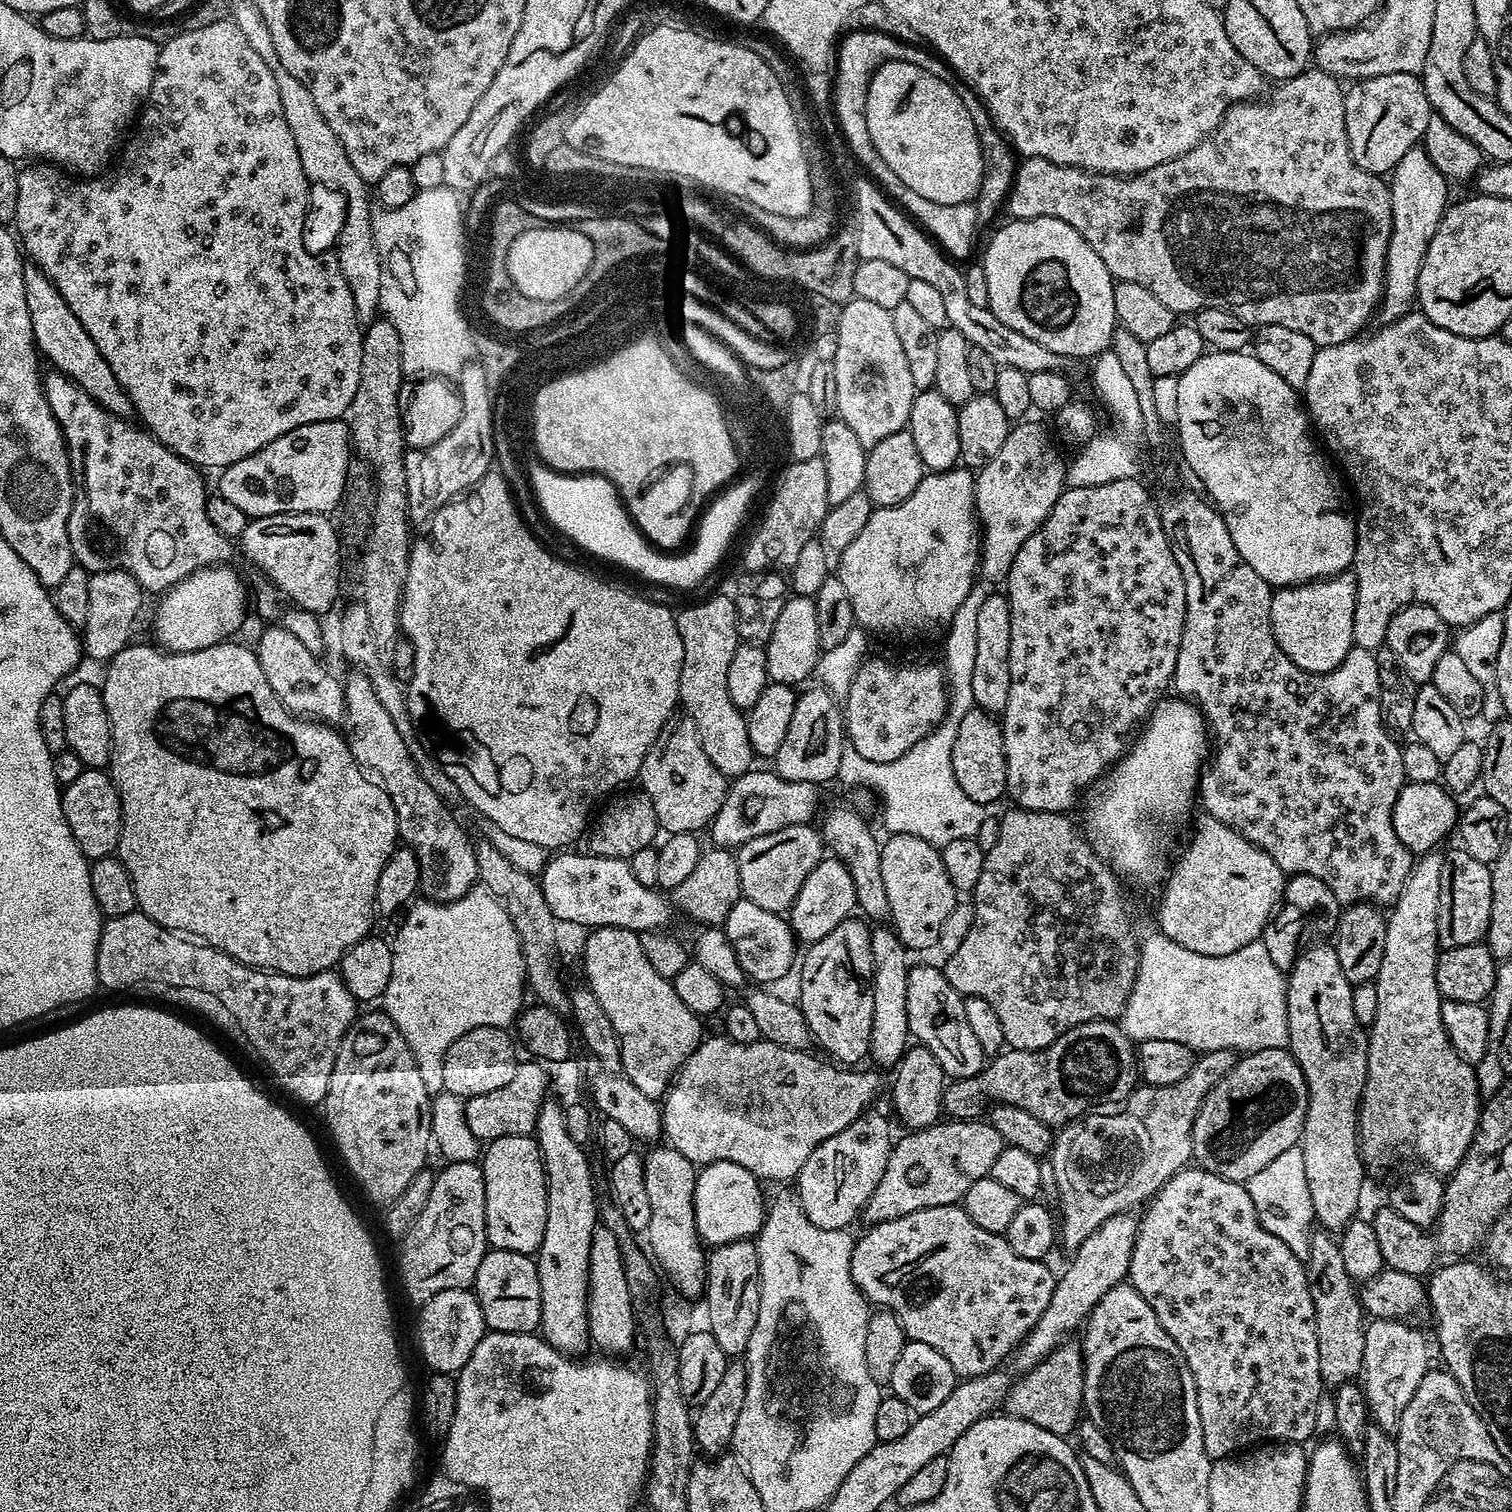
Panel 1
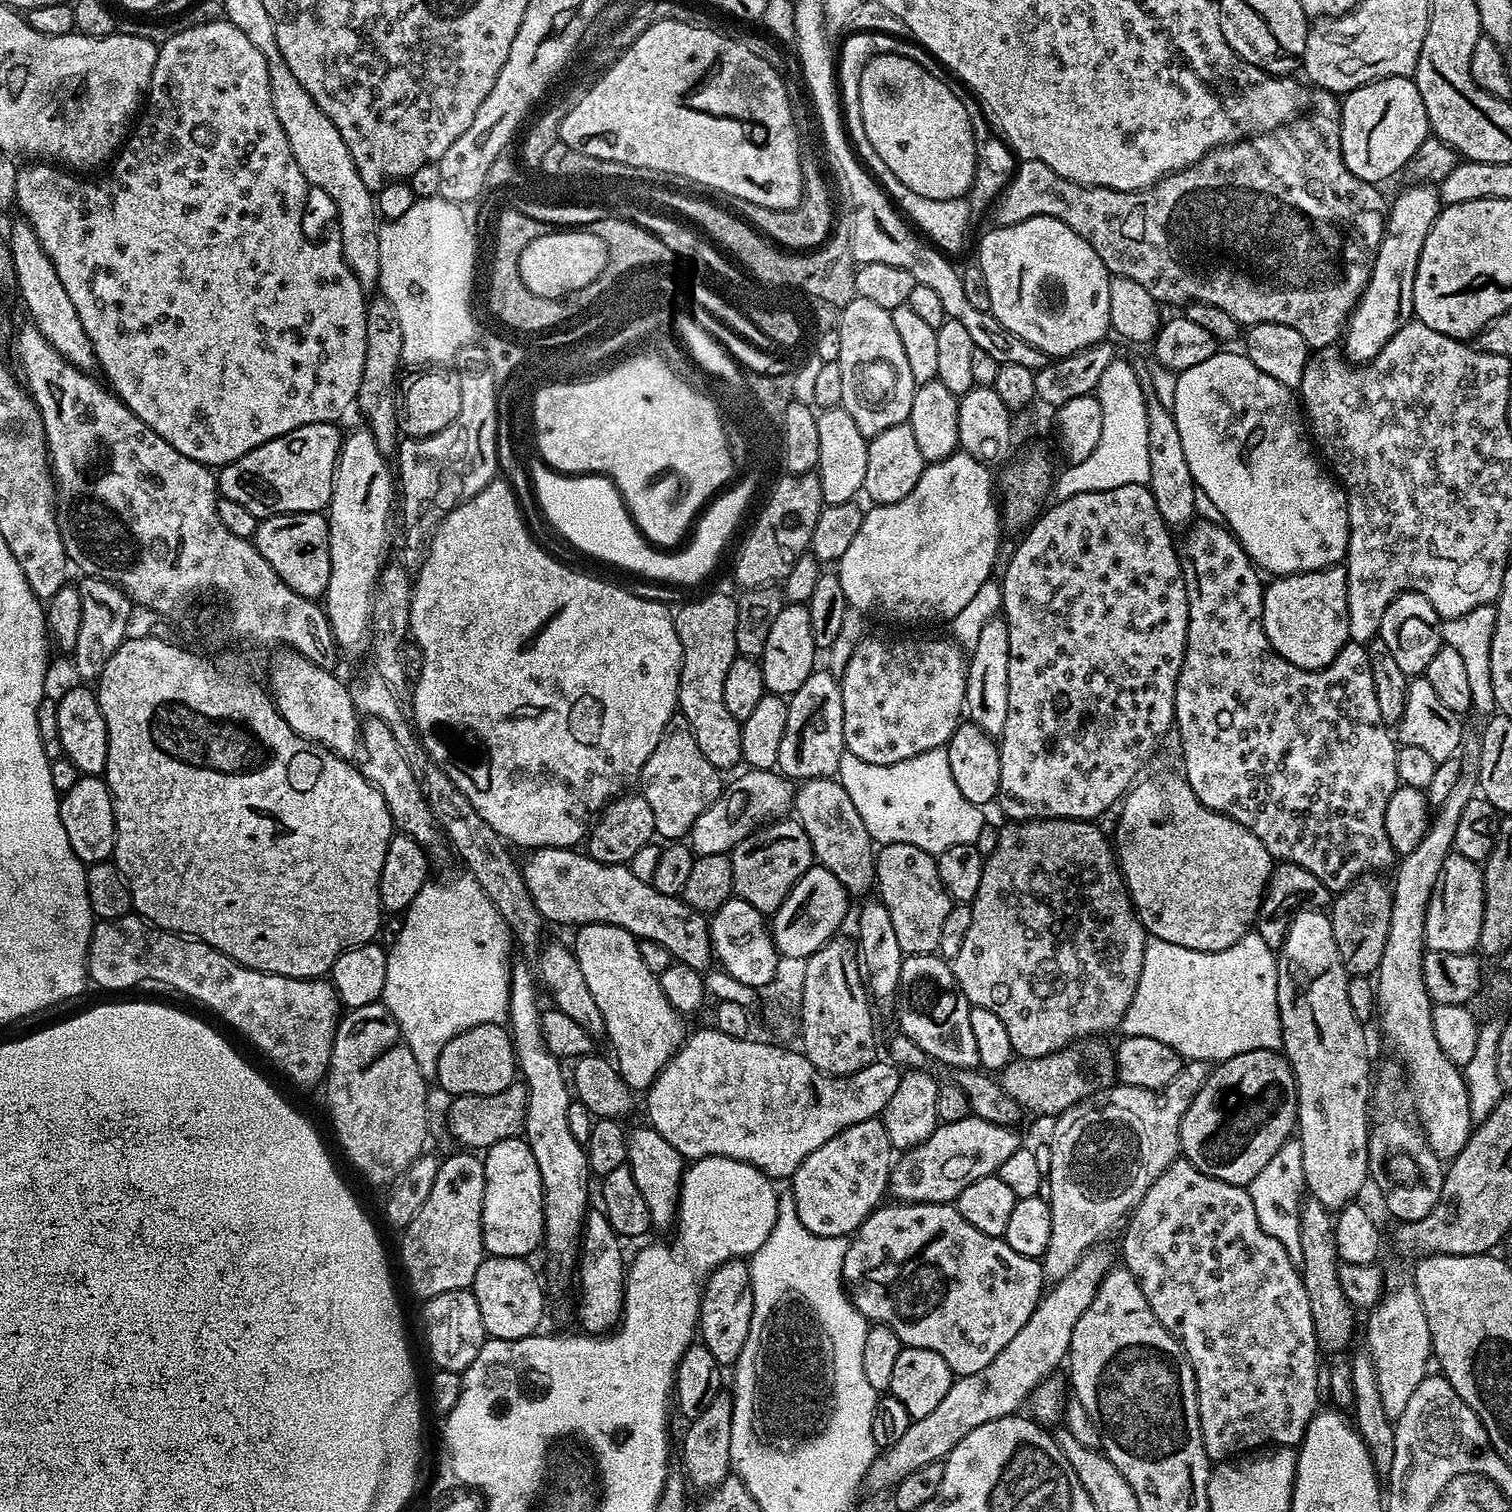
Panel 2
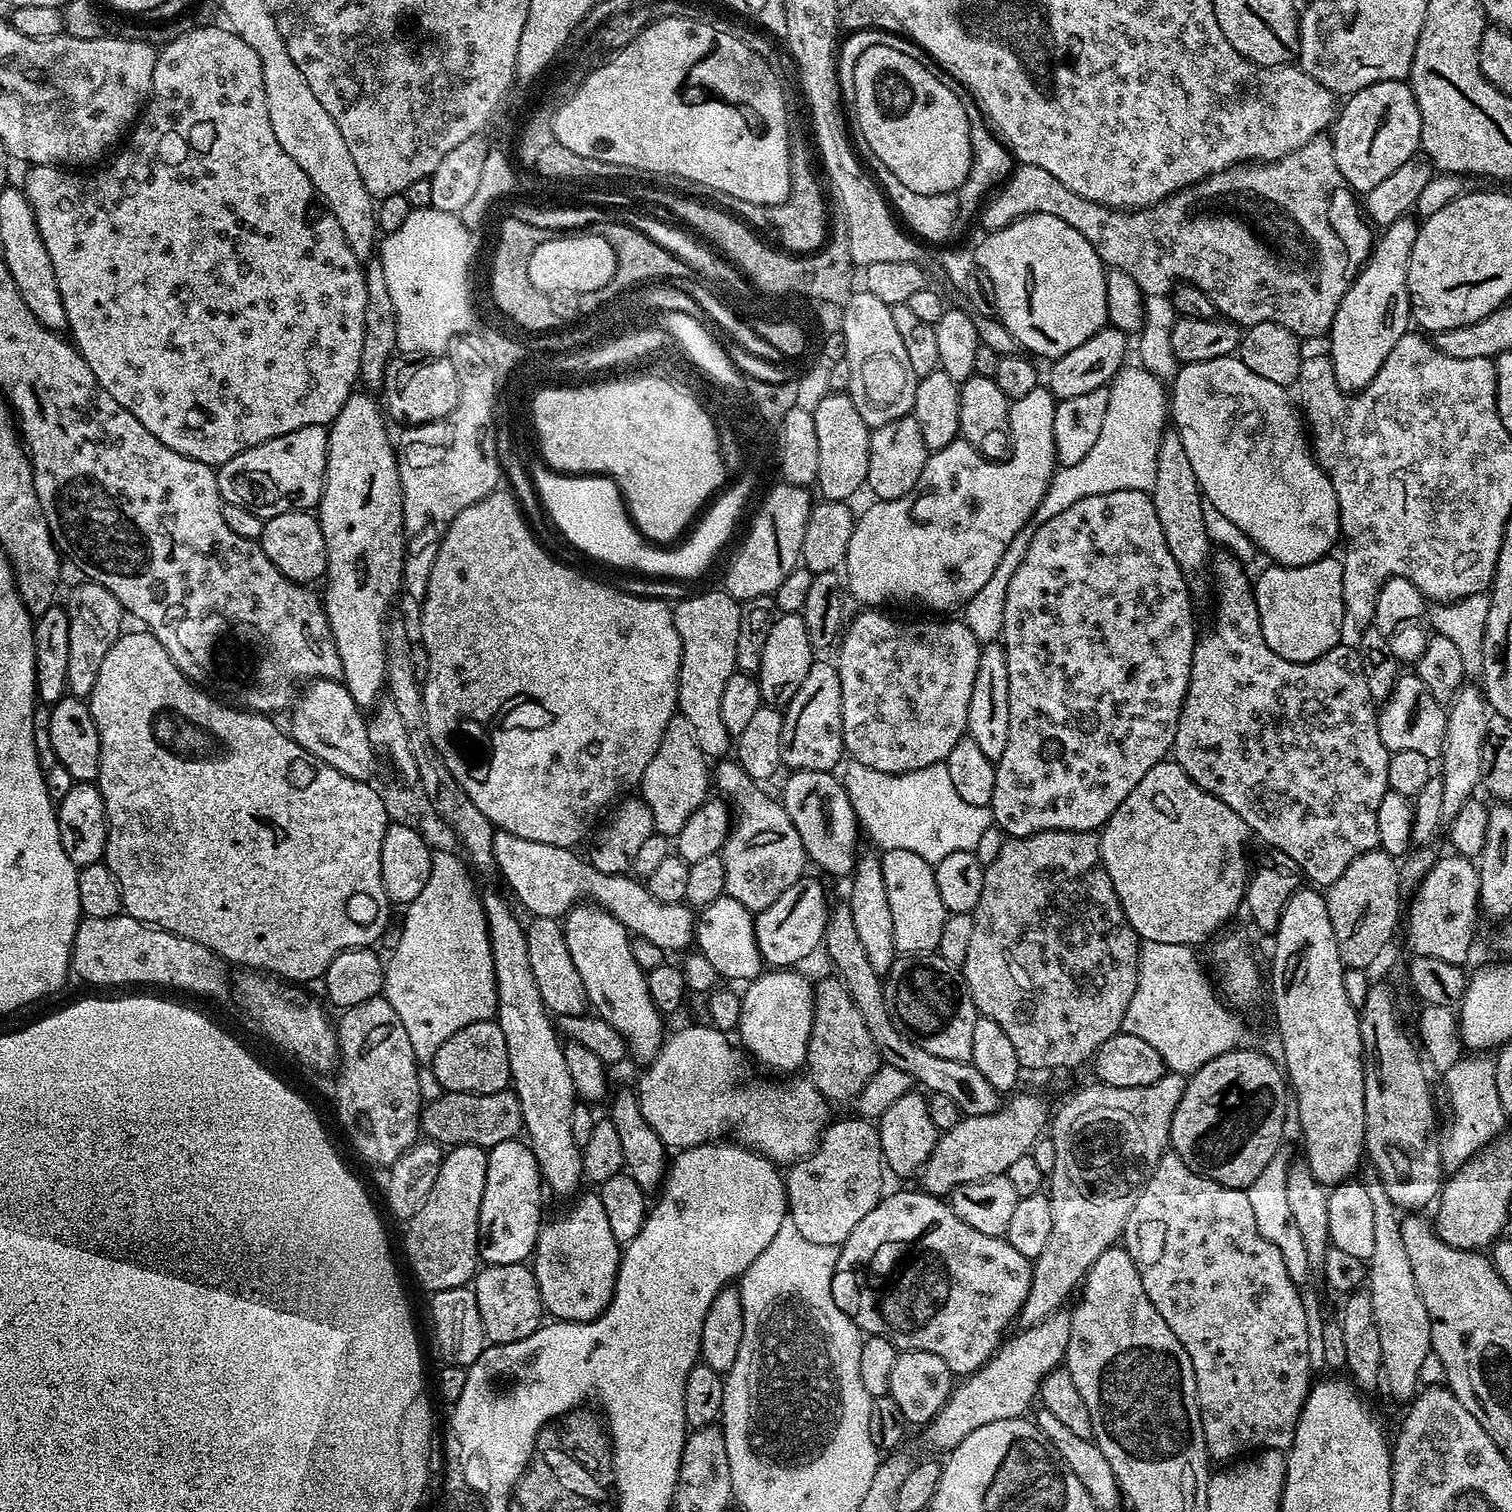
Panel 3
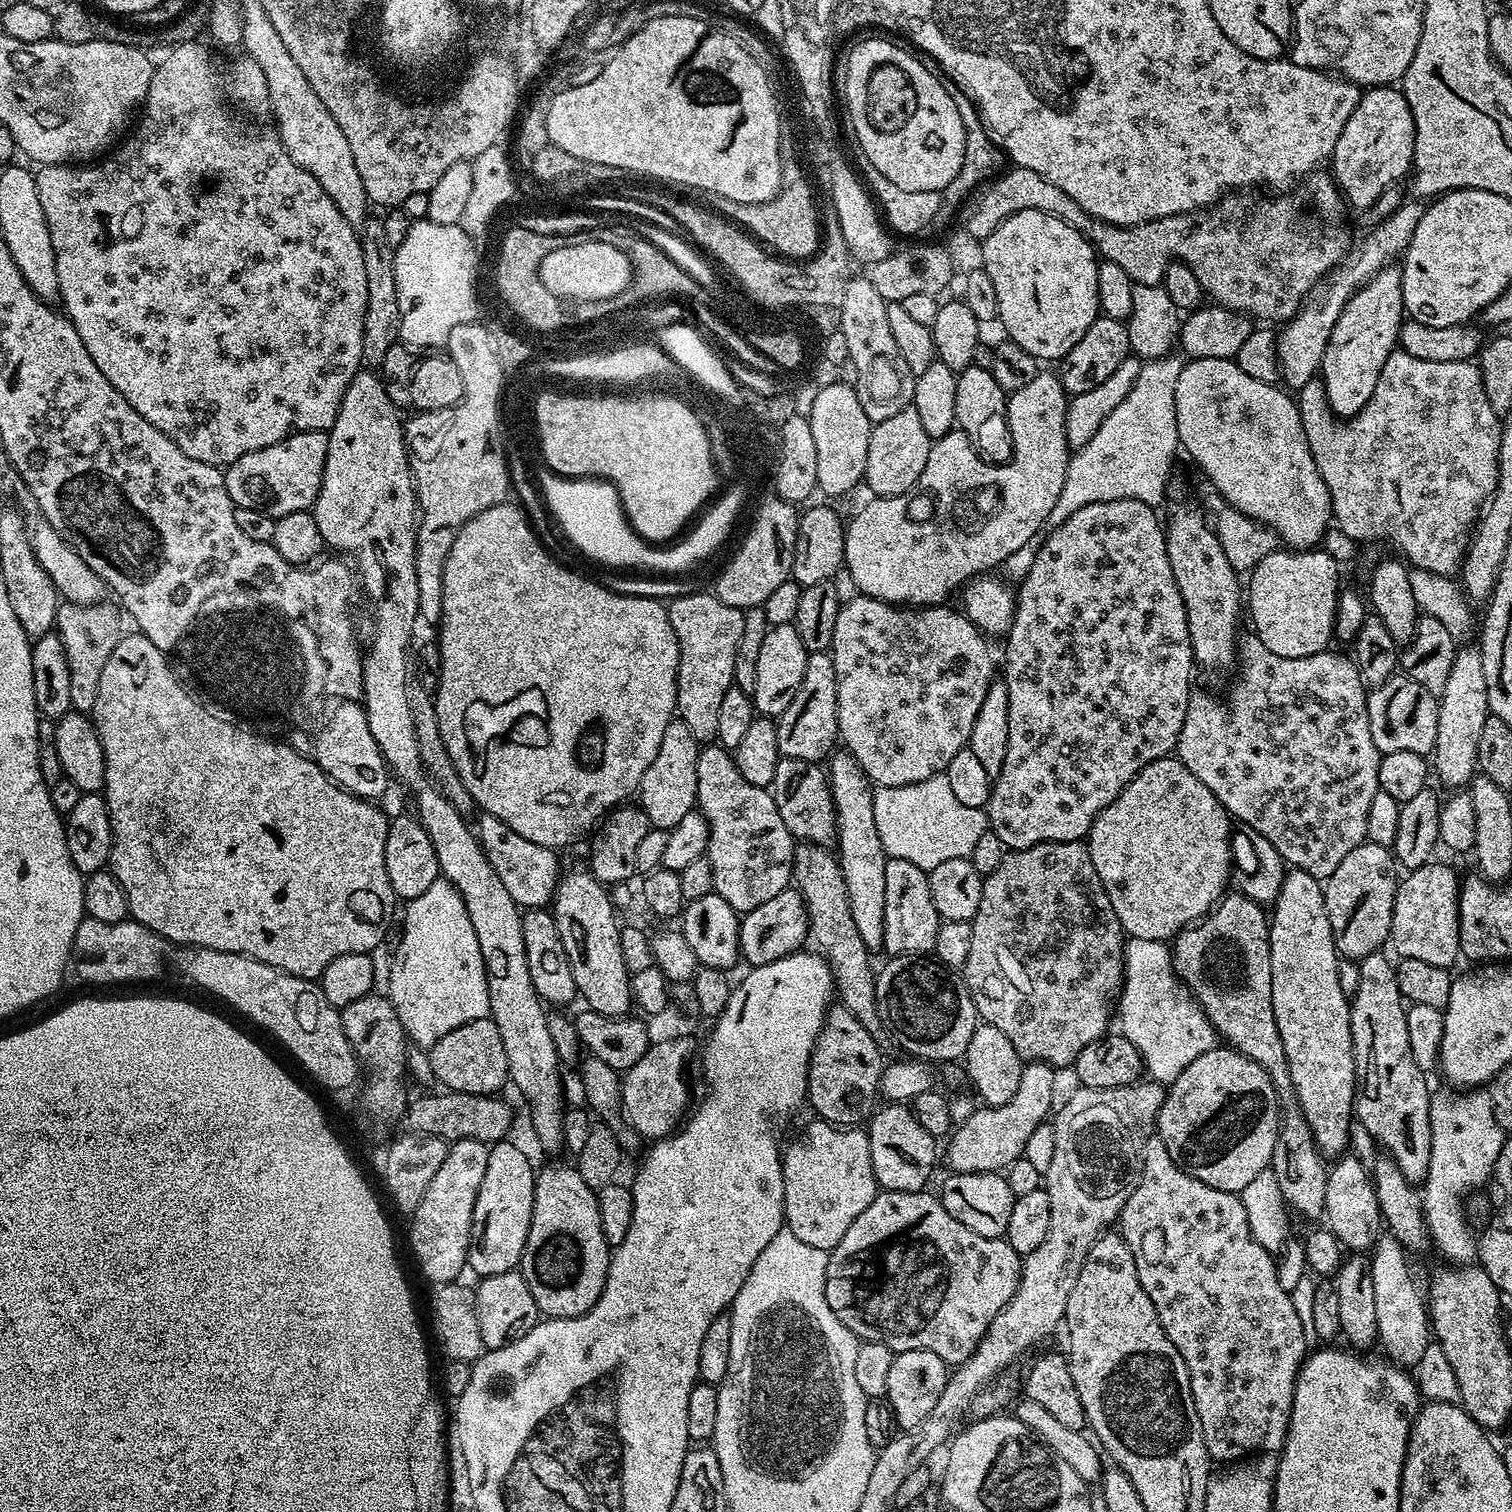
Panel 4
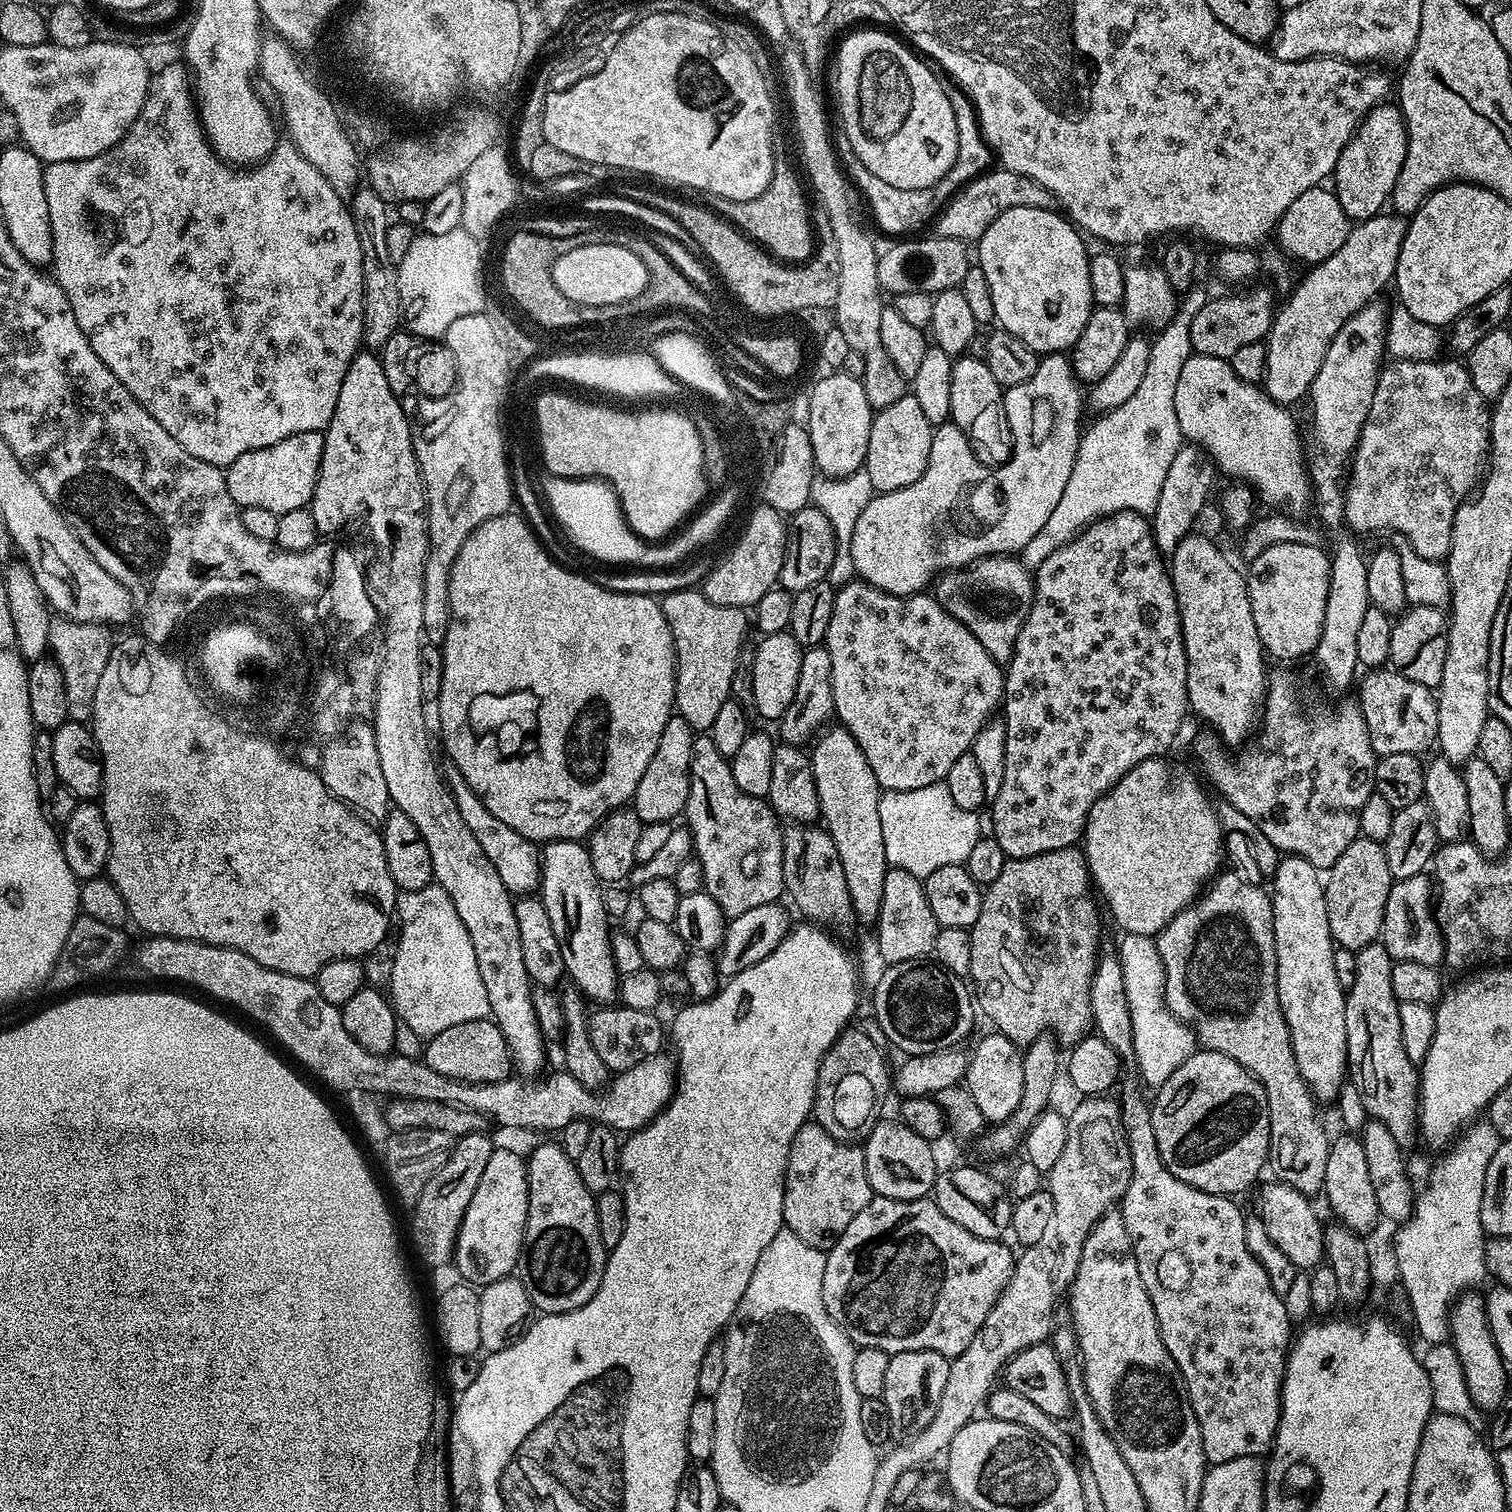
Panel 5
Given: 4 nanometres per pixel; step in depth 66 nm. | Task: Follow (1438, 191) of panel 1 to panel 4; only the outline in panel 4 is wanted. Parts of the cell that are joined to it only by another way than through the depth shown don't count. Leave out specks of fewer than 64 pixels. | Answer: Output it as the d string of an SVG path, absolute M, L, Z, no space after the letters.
M1396 266L1374 274L1346 302L1342 314L1338 314L1338 322L1334 322L1334 330L1330 330L1319 371L1328 405L1337 417L1357 416L1362 406L1370 402L1370 394L1374 394L1374 386L1378 386L1386 358L1397 351L1400 326L1405 319L1402 274Z

